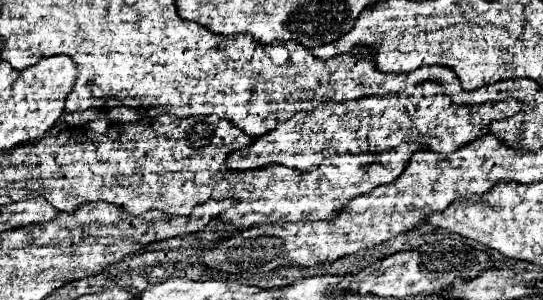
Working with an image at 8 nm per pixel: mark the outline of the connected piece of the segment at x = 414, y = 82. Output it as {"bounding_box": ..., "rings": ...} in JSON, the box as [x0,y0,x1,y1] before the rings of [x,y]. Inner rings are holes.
{"bounding_box":[228,65,523,170],"rings":[[[432,65],[430,70],[434,70],[434,76],[419,84],[424,80],[425,68],[429,70],[429,66],[424,66],[415,70],[415,73],[400,73],[400,76],[408,74],[408,84],[400,84],[400,88],[396,88],[394,84],[398,82],[392,80],[392,88],[388,94],[370,94],[346,104],[306,102],[302,104],[300,112],[296,112],[296,115],[276,130],[256,138],[248,148],[234,152],[228,160],[228,166],[232,170],[254,170],[276,164],[296,170],[314,170],[324,158],[328,158],[328,154],[380,154],[400,146],[402,142],[414,140],[428,144],[432,152],[450,154],[452,150],[458,150],[460,146],[466,146],[468,142],[488,134],[488,126],[494,120],[511,118],[522,109],[523,103],[513,98],[483,104],[456,104],[440,88],[442,66]],[[415,86],[416,94],[413,93]]]}

